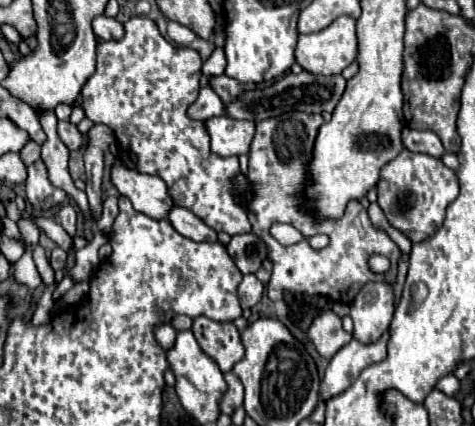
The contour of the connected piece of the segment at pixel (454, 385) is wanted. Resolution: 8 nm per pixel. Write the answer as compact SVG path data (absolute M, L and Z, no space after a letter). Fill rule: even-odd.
M453 374L446 375L437 382L435 388L451 396L459 391L459 380Z

